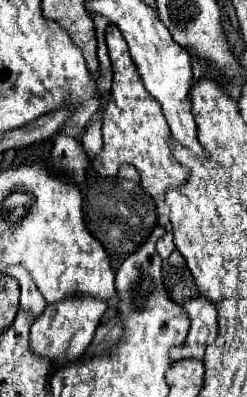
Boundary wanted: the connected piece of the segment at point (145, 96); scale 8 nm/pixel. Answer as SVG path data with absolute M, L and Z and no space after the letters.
M113 24L107 26L105 38L109 46L109 58L113 64L113 88L111 88L111 100L107 102L107 108L103 112L105 144L99 150L99 154L93 158L93 168L101 176L115 176L123 164L135 166L137 174L141 176L141 186L155 200L159 216L157 224L165 226L169 220L165 192L183 186L189 178L189 172L175 160L171 152L171 146L167 142L171 138L171 132L167 128L167 122L163 120L163 112L157 100L143 88L143 82L139 80L139 72L135 72L135 64L127 52L127 44L123 44L119 28L115 28Z

